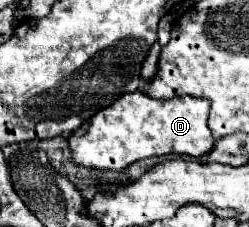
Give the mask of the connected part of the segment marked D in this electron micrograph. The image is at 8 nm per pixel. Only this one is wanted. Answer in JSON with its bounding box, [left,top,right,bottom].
[70,90,214,170]

